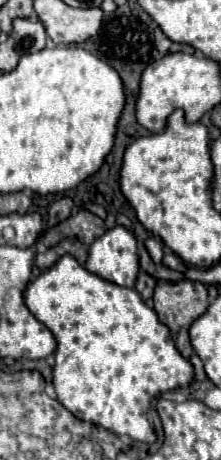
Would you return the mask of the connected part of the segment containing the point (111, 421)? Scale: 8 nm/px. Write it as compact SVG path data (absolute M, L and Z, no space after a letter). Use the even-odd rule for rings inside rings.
M65 254L57 264L35 278L25 290L25 304L43 322L57 340L53 386L59 402L77 418L103 426L115 434L127 434L137 442L155 442L155 432L149 426L147 410L161 390L187 388L193 382L193 364L179 354L171 332L159 322L157 312L149 308L135 288L121 288L113 282L101 280L85 270L73 256Z

